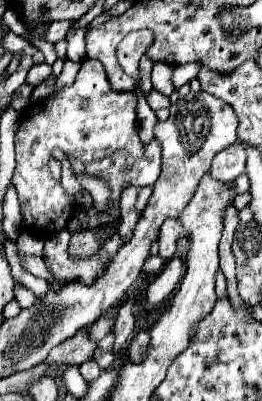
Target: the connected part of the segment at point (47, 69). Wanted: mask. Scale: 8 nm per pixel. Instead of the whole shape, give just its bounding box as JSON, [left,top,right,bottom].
[26,63,52,87]

